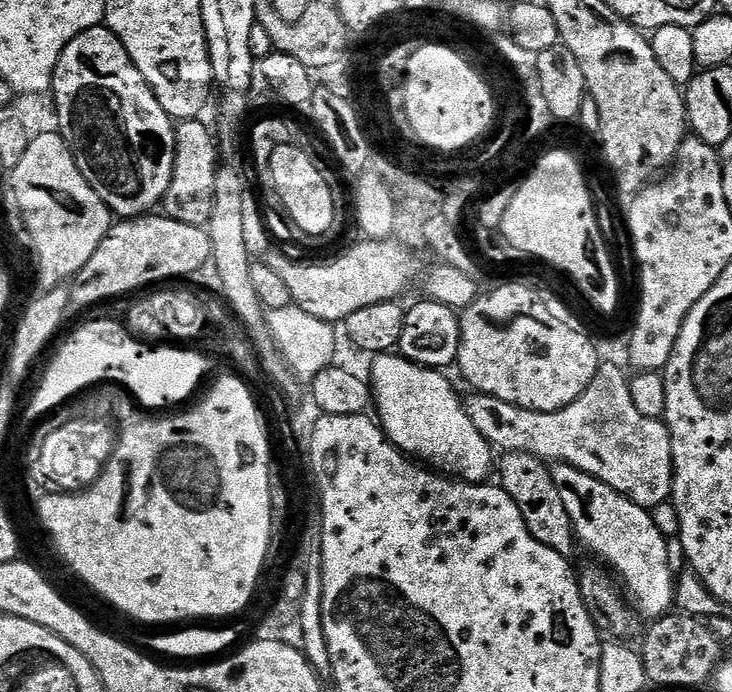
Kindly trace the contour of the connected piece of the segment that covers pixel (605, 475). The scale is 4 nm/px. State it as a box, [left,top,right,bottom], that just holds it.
[466,363,674,510]

